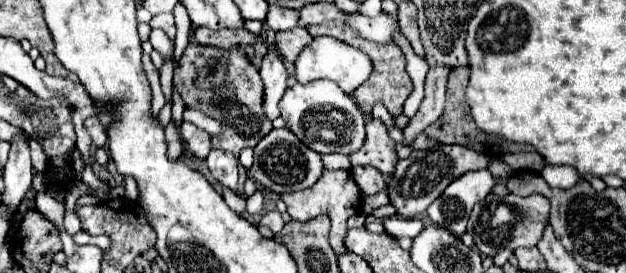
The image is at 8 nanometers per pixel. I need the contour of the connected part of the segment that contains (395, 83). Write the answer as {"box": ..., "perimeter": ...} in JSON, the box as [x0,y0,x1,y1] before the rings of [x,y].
{"box":[308,21,412,115],"perimeter":[[[324,21],[320,25],[310,25],[308,27],[308,33],[312,37],[318,37],[318,35],[330,35],[330,37],[336,37],[360,51],[364,51],[366,55],[370,55],[372,59],[372,75],[366,79],[366,83],[362,83],[352,95],[360,107],[362,113],[370,113],[372,107],[376,103],[382,103],[390,115],[400,115],[402,113],[402,105],[406,101],[406,97],[412,93],[412,81],[406,73],[406,61],[404,61],[404,53],[400,51],[400,47],[396,45],[378,45],[378,43],[370,43],[370,41],[364,41],[356,35],[356,31],[352,31],[350,27],[346,27],[342,21]]]}

